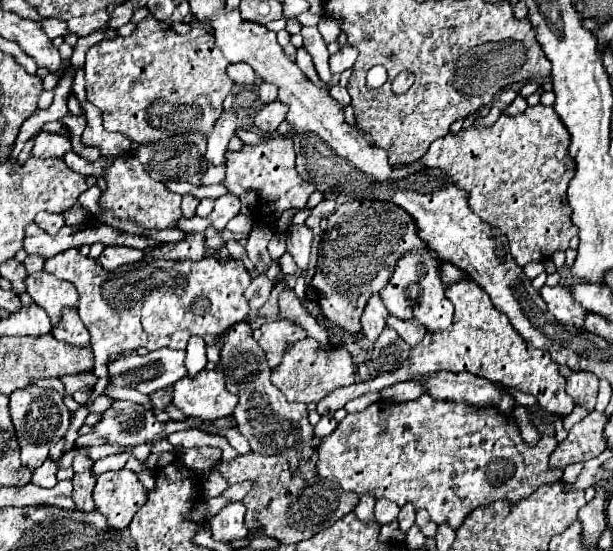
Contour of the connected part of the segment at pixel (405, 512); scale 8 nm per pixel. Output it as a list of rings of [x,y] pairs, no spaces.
[[[407,502],[407,504],[401,508],[397,520],[399,520],[399,528],[401,528],[403,532],[407,532],[407,530],[415,524],[415,508]]]

